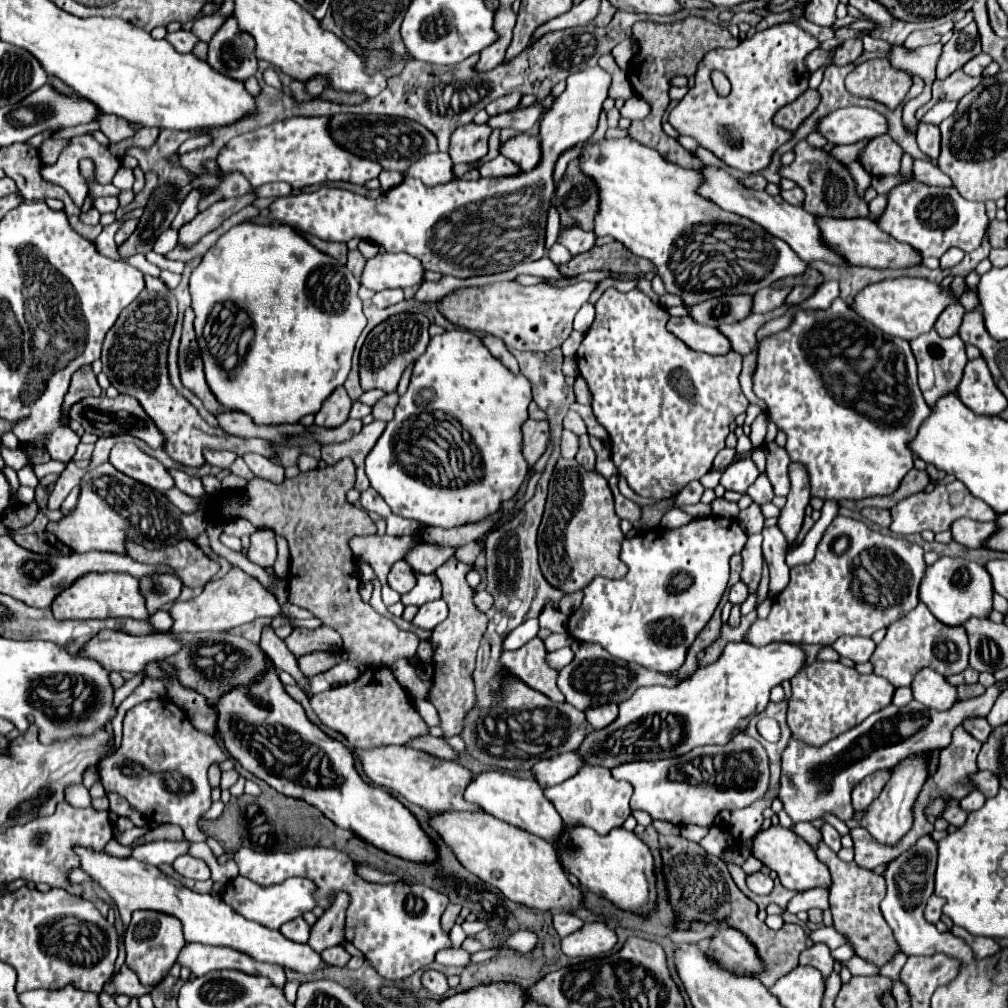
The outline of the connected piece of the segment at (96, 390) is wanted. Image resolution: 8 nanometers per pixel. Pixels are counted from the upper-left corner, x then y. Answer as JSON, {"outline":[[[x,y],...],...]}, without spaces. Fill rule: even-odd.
{"outline":[[[82,366],[80,370],[76,370],[76,374],[72,376],[72,384],[70,390],[64,398],[64,422],[68,424],[68,410],[72,404],[80,402],[80,398],[86,396],[100,396],[100,386],[96,382],[96,374],[92,372],[90,366]]]}

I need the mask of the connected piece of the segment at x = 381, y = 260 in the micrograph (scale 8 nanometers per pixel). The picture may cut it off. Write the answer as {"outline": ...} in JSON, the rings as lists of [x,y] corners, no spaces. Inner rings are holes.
{"outline":[[[380,252],[366,260],[360,282],[362,286],[378,292],[384,288],[408,288],[422,280],[424,268],[418,258],[410,254]]]}

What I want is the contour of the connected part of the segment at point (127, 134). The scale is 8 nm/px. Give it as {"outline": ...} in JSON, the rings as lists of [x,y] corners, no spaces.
{"outline":[[[112,114],[100,116],[98,124],[102,126],[102,132],[106,134],[106,138],[108,138],[112,144],[118,144],[118,142],[134,136],[134,130],[128,126],[128,122],[122,120],[122,118],[118,118],[118,116],[112,116]]]}

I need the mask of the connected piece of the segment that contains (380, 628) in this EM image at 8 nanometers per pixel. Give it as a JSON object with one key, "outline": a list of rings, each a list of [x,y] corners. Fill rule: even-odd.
{"outline":[[[348,458],[310,472],[302,472],[296,478],[284,480],[282,484],[274,484],[262,478],[248,480],[246,488],[238,492],[220,492],[206,506],[208,522],[226,524],[236,518],[244,518],[252,522],[256,528],[270,528],[276,534],[282,534],[290,544],[290,572],[288,572],[288,602],[310,610],[316,618],[324,622],[324,626],[334,628],[344,640],[342,648],[346,648],[348,658],[356,660],[364,666],[392,666],[396,660],[412,660],[416,656],[416,648],[420,638],[414,632],[400,630],[392,620],[380,616],[370,604],[360,598],[360,576],[356,568],[356,558],[350,550],[350,538],[354,536],[370,536],[376,534],[376,524],[370,520],[368,512],[350,504],[346,500],[346,492],[354,486],[354,462]]]}

